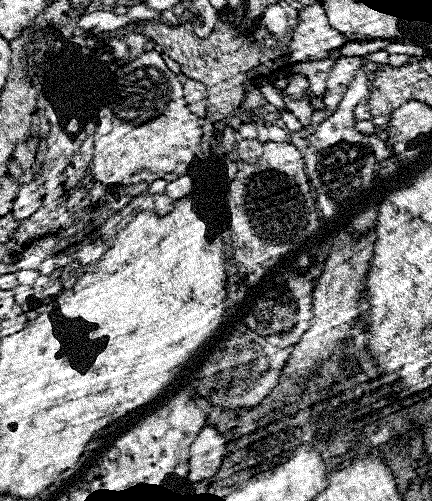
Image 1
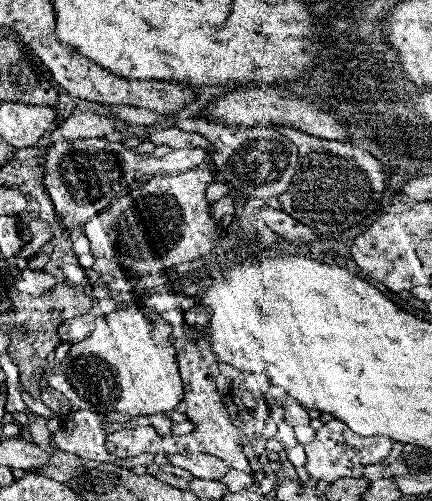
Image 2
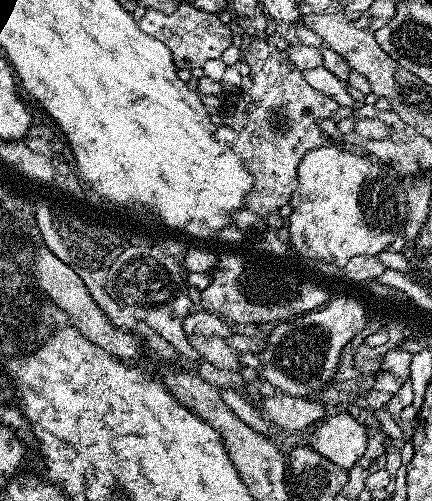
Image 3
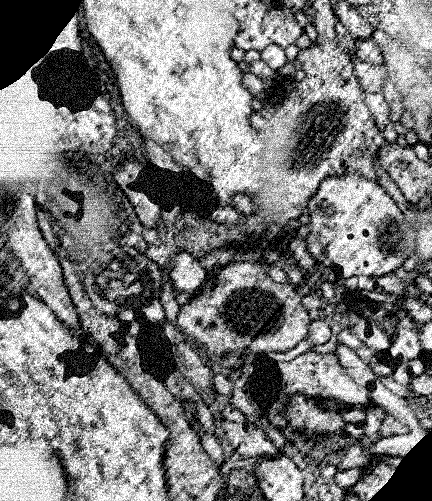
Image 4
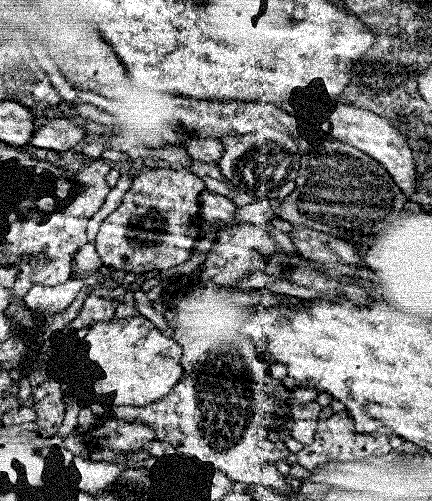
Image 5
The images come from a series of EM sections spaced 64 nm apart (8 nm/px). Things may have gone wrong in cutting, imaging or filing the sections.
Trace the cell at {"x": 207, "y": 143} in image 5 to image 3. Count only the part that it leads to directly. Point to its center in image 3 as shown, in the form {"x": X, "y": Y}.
{"x": 201, "y": 323}

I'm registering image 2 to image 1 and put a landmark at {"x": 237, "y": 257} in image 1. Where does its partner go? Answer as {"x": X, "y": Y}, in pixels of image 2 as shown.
{"x": 211, "y": 245}

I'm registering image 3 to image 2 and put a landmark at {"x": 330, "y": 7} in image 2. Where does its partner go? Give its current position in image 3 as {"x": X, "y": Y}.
{"x": 10, "y": 399}

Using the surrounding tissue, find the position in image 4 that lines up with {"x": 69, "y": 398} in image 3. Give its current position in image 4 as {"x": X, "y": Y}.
{"x": 24, "y": 369}

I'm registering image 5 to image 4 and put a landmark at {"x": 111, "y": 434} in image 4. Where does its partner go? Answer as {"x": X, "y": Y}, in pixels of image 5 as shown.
{"x": 170, "y": 44}

